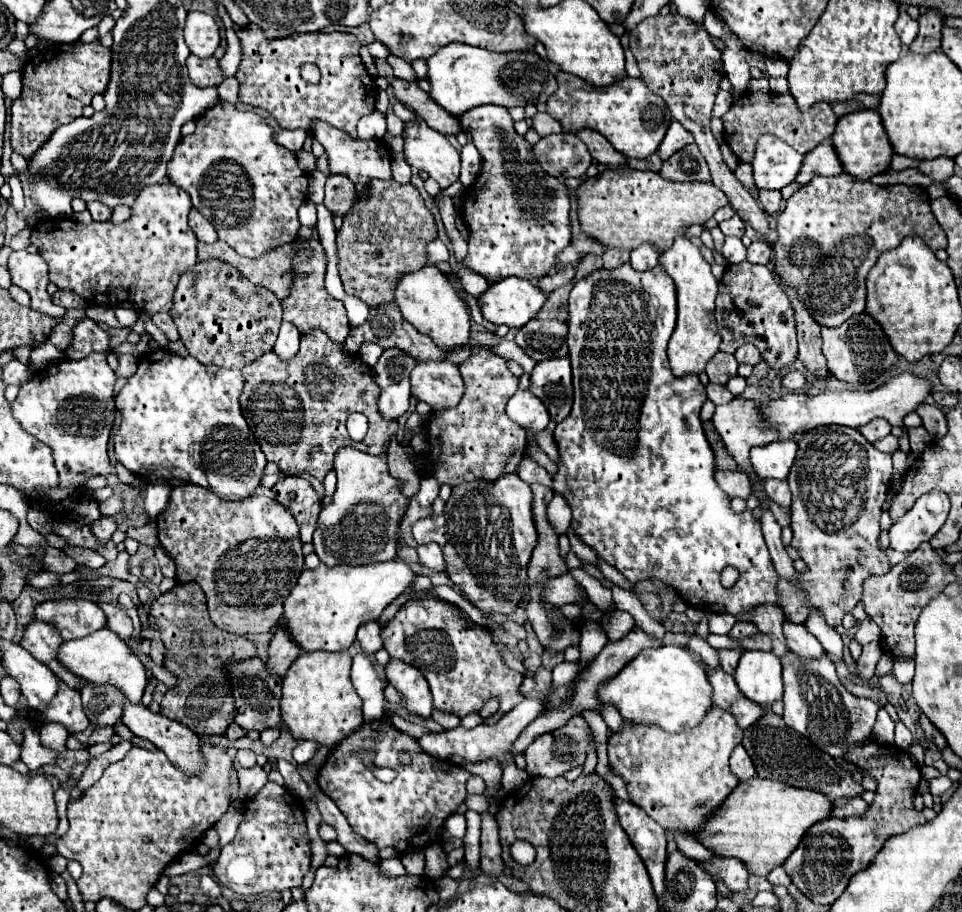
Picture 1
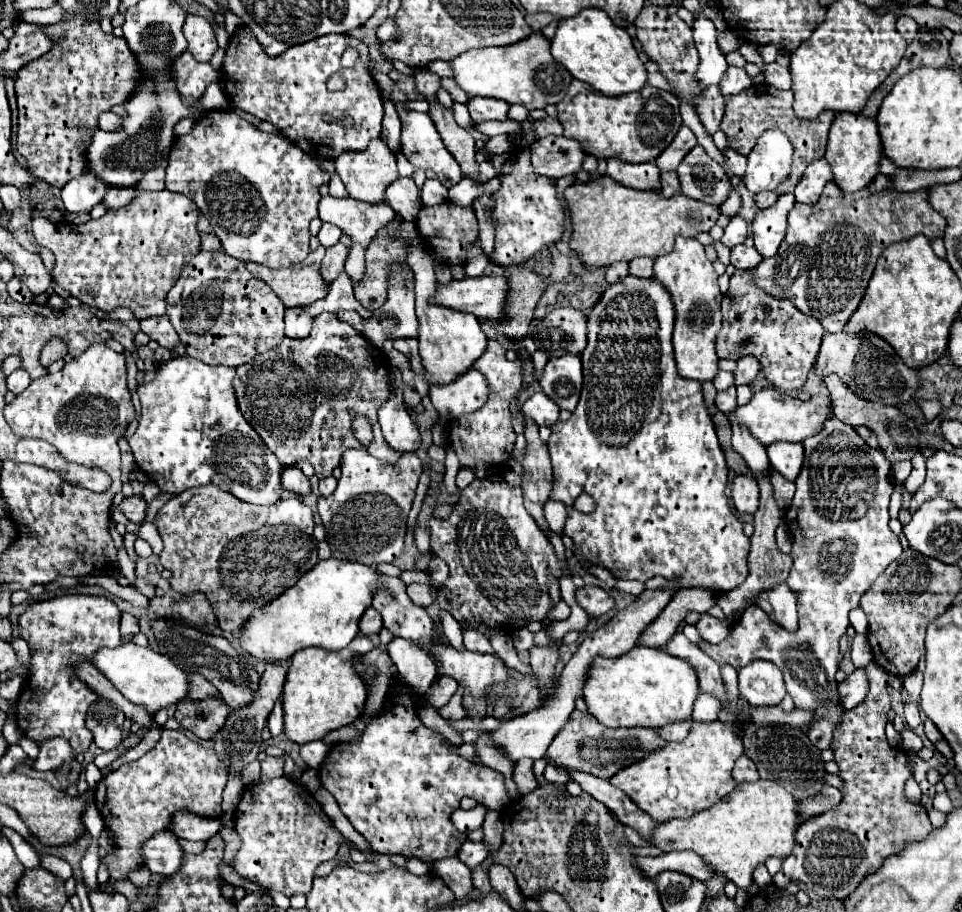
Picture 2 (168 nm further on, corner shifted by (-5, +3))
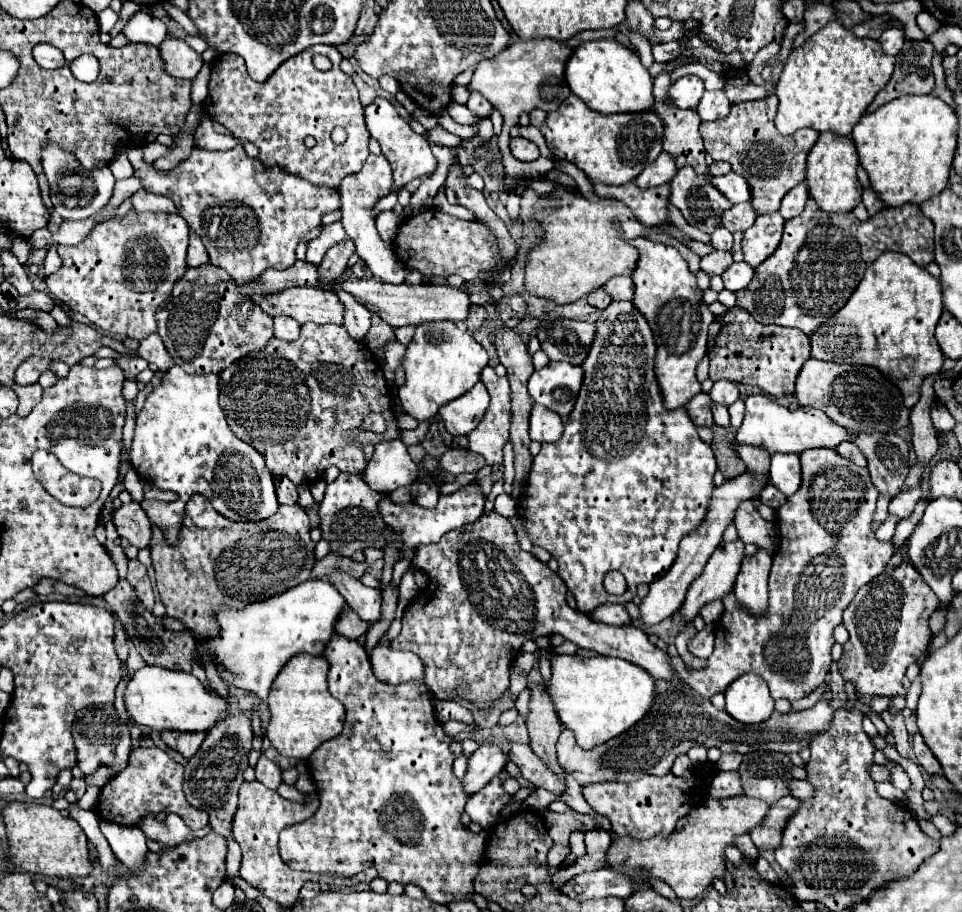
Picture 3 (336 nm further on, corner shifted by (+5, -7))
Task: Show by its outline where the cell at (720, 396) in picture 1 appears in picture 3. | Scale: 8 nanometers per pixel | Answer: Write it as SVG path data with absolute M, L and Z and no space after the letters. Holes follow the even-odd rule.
M700 393L694 399L690 399L684 405L684 409L696 427L712 427L714 425L712 411L710 411L710 397L706 393Z

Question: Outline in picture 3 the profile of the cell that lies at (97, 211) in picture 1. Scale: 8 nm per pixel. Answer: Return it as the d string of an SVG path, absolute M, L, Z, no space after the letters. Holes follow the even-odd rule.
M140 189L138 193L134 193L134 195L132 195L132 201L134 201L134 209L136 209L136 211L176 213L176 207L174 207L174 203L172 203L168 197L154 195L154 193L148 193L148 191L144 191L144 189Z

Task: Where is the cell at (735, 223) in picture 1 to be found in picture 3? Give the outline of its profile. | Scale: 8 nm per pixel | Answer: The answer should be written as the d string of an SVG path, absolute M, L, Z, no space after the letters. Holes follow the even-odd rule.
M712 251L706 257L702 257L700 269L712 277L712 275L722 275L730 265L732 265L730 251Z

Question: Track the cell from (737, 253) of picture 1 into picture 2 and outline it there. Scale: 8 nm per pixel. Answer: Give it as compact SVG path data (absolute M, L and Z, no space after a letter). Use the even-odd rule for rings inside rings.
M736 245L732 249L732 265L736 269L752 269L762 261L762 257L756 253L754 247L746 247L746 245Z

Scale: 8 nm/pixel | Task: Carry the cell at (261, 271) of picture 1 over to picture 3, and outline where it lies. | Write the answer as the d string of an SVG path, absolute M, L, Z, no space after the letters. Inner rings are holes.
M292 287L266 297L254 293L254 299L270 317L286 315L296 319L300 325L308 321L318 325L344 323L344 305L340 303L338 295L332 291L324 291L316 287Z

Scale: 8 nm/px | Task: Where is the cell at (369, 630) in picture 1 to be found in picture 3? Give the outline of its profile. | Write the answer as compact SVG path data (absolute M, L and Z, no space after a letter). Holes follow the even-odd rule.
M344 607L344 611L340 613L340 619L336 621L334 631L348 639L360 639L362 635L366 635L368 623L364 623L350 607Z

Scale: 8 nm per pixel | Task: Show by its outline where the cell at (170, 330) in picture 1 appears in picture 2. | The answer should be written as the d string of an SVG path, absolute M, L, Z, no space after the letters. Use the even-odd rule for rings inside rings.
M166 315L142 319L142 321L140 321L140 327L142 327L142 331L144 331L150 339L158 341L158 343L160 343L162 347L166 347L166 349L174 349L174 347L180 343L178 333L174 331L174 327L170 325L170 319L168 319Z

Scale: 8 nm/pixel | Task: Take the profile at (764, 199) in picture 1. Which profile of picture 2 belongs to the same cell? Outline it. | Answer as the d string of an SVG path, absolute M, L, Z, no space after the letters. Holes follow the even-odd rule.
M766 191L766 193L758 193L754 199L756 199L756 205L758 205L760 209L766 209L766 207L772 207L772 205L778 201L778 193Z

